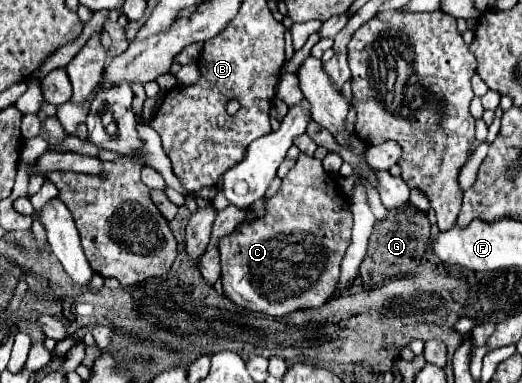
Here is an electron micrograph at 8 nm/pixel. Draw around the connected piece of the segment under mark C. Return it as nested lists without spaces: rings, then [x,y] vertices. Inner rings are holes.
[[[301,153],[279,191],[267,199],[265,215],[219,239],[223,295],[241,309],[271,317],[325,305],[339,281],[341,259],[351,243],[351,225],[349,201],[339,197],[335,179],[323,171],[319,159]]]

